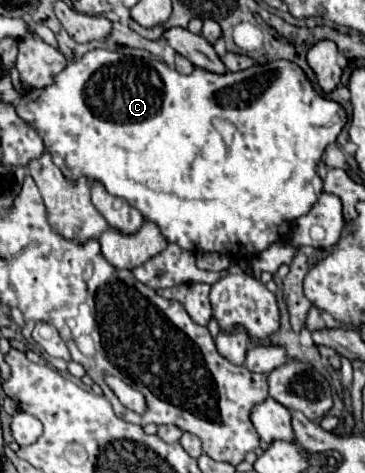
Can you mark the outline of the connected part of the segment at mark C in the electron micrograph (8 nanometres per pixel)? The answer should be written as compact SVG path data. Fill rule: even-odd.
M90 50L86 52L80 60L70 62L60 74L52 78L52 84L42 88L42 90L28 90L20 102L16 104L16 114L42 138L44 142L44 152L52 156L52 162L62 170L64 178L74 182L80 176L86 176L90 182L100 184L108 194L124 198L132 208L142 214L144 222L154 222L160 230L160 234L166 238L166 242L178 244L180 248L188 252L220 252L220 254L230 254L234 260L240 258L252 258L270 248L276 242L286 242L290 236L290 228L294 222L304 216L318 200L314 188L312 188L312 178L316 176L316 162L322 158L324 148L336 140L340 130L346 124L346 112L342 110L340 104L326 100L324 96L316 94L312 88L310 80L304 76L304 72L288 62L288 60L276 60L266 66L252 66L242 72L228 72L226 76L214 76L212 72L202 72L196 68L192 74L184 76L178 74L176 70L168 68L160 60L142 60L142 58L132 58L124 56L118 52L108 52L108 50ZM214 118L226 118L232 124L236 124L238 132L234 134L232 144L224 144L220 134L214 130L212 120Z

